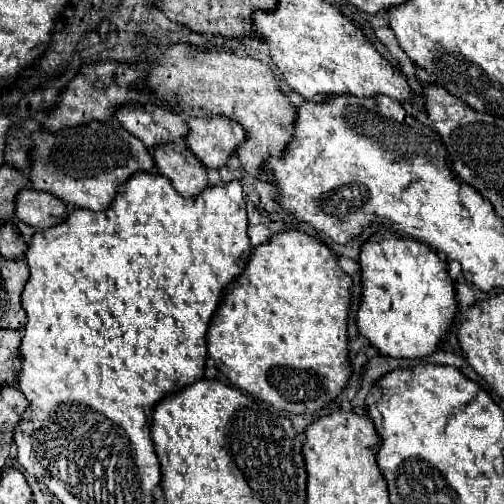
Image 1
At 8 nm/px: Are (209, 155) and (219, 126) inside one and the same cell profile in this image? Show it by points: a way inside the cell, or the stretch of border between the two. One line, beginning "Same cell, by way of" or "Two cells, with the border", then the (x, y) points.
Same cell, by way of (209, 148), (216, 141)

